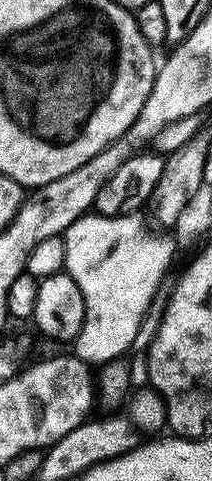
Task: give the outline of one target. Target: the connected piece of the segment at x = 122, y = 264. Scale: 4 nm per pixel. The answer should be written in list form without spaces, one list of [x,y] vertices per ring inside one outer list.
[[[136,216],[113,218],[105,221],[105,226],[101,230],[98,223],[81,220],[62,235],[66,248],[64,270],[76,282],[84,297],[84,322],[80,334],[74,339],[75,357],[81,358],[83,362],[105,364],[117,361],[124,353],[128,354],[139,325],[142,324],[144,313],[150,308],[151,300],[154,299],[161,283],[165,281],[164,273],[172,262],[173,243],[140,238],[138,219]]]

